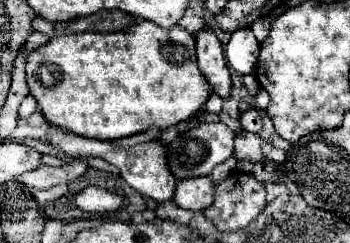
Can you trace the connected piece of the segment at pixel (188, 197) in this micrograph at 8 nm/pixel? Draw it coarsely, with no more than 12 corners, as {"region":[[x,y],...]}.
{"region":[[210,176],[184,178],[174,198],[180,208],[204,210],[214,200]]}

